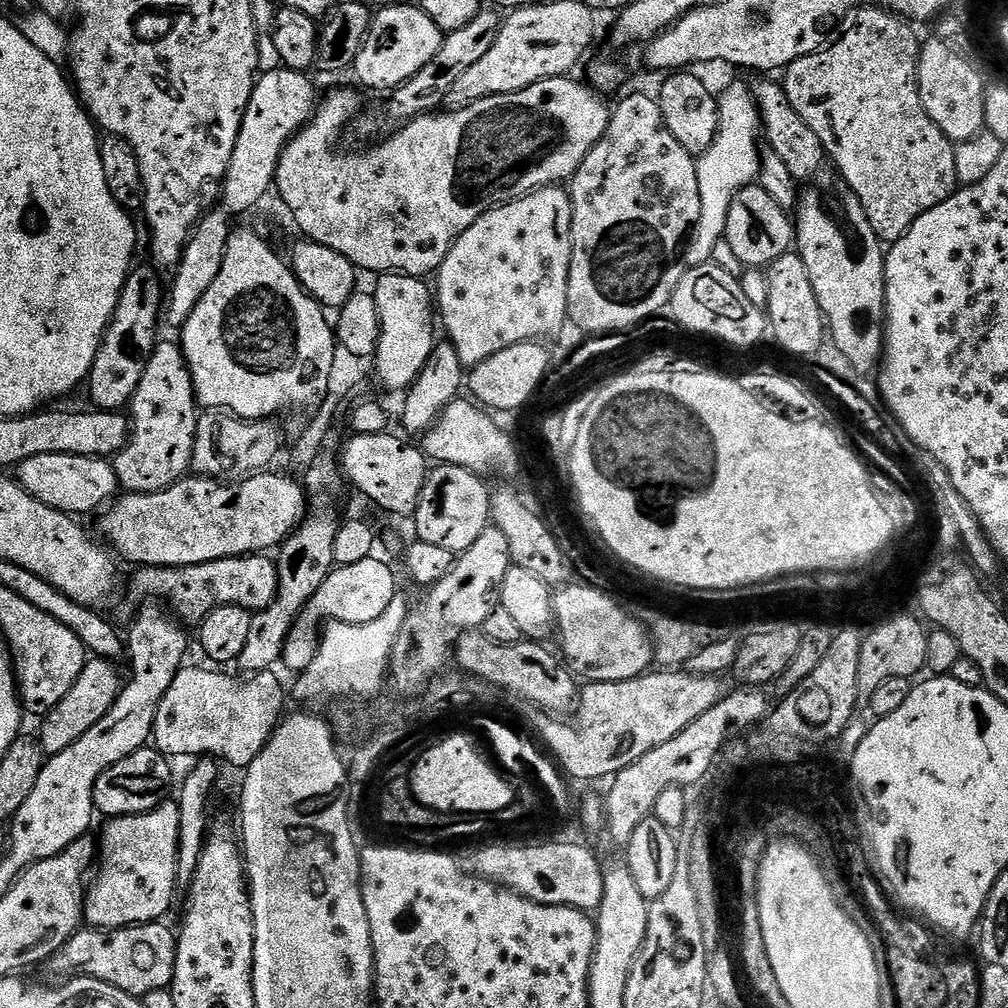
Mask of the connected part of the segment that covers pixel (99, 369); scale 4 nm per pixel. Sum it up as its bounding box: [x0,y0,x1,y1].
[86,267,166,410]

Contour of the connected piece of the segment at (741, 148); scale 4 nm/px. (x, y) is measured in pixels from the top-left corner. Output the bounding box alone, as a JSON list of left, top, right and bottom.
[683,83,761,265]

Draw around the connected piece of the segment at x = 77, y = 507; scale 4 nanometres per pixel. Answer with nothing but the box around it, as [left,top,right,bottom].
[14,454,118,514]

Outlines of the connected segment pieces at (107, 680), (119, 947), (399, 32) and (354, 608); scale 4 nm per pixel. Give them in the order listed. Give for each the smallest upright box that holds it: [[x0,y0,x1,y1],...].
[[38,656,122,756],[46,922,178,998],[354,3,445,93],[282,558,398,674]]

